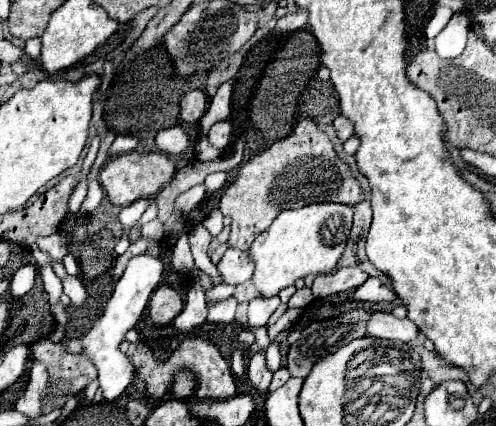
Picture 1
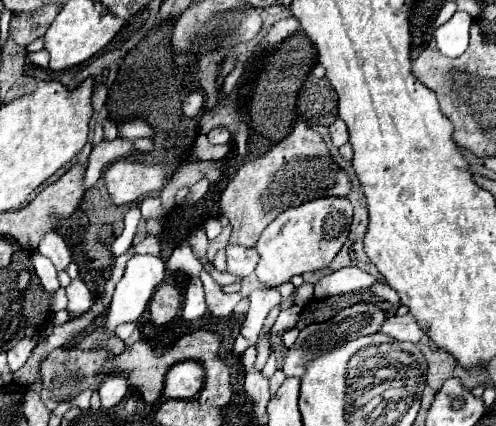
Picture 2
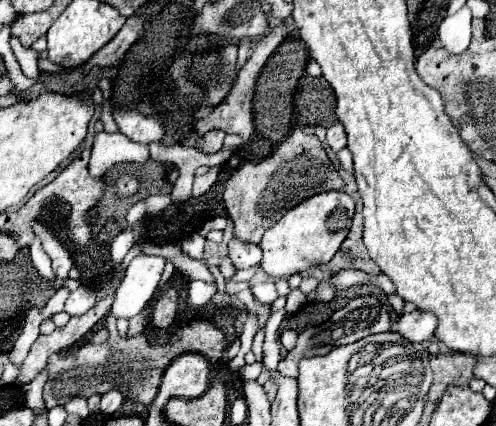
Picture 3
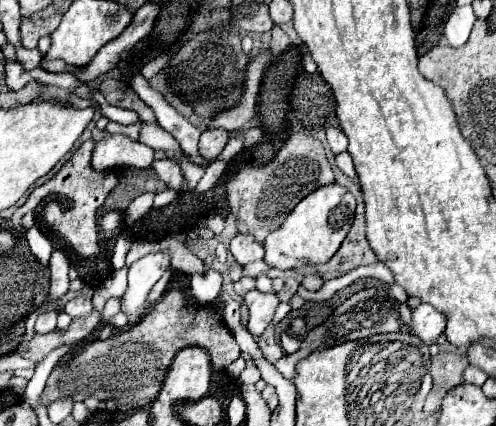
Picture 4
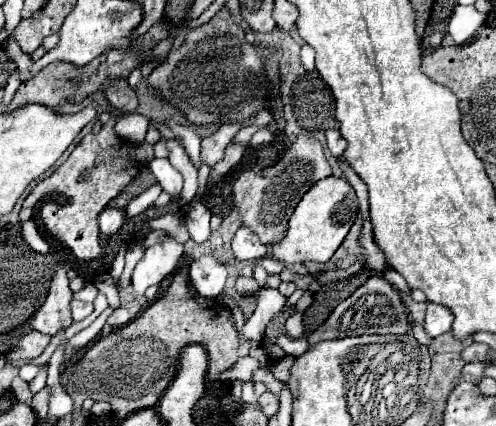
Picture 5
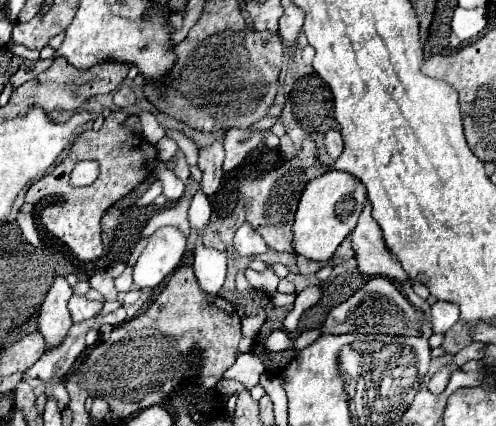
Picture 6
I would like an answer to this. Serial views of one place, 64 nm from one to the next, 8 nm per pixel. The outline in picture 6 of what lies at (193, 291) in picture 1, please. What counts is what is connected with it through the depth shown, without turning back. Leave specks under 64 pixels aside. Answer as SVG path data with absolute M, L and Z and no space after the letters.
M198 246L194 250L194 272L204 292L218 294L226 278L226 256L214 248Z

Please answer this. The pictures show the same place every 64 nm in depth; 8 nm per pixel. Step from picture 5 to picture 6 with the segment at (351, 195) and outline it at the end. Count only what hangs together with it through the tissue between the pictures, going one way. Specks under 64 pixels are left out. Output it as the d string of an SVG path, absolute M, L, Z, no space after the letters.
M330 170L308 182L298 202L298 212L294 220L294 248L312 260L328 260L340 242L352 232L362 212L362 202L366 202L364 184L346 172Z

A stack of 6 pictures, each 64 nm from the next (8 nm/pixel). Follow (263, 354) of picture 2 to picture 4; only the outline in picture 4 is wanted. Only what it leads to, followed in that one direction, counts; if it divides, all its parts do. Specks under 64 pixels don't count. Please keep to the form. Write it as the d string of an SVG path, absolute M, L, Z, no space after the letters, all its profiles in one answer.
M255 365L246 367L246 369L241 372L239 379L243 384L255 384L261 379L260 371Z

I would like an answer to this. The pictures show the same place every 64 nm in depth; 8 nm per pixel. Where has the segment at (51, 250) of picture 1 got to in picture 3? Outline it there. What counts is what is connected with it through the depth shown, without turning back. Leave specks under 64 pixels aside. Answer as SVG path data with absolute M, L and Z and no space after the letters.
M34 224L34 232L40 234L40 238L44 238L44 250L48 252L48 256L52 258L52 270L54 270L54 290L62 288L66 278L68 278L68 272L72 268L72 258L68 254L68 250L42 226L42 224Z

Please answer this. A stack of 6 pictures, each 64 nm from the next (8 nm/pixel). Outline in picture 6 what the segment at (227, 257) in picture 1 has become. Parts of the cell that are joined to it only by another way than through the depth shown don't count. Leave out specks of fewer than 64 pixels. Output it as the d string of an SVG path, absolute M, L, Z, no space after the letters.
M244 222L244 224L236 230L234 248L236 248L238 254L242 254L242 256L258 256L258 254L262 254L262 252L268 250L264 238L262 238L248 222Z

